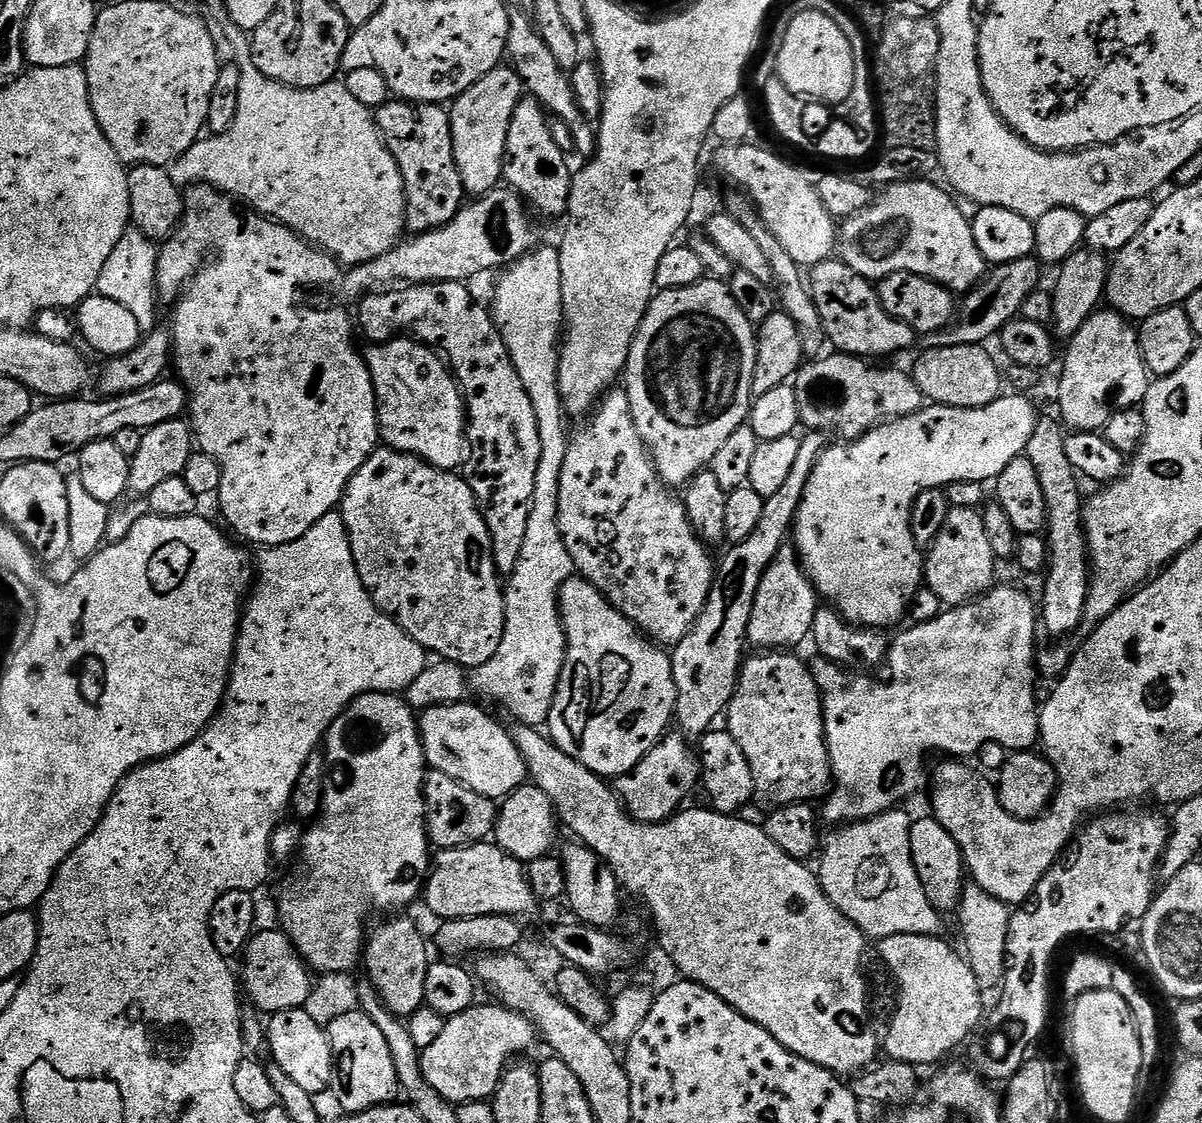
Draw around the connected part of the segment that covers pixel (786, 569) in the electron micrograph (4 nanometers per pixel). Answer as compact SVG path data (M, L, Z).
M792 546L781 548L762 574L754 610L750 614L747 643L757 644L760 650L788 650L791 644L800 644L812 635L814 614L818 607L818 593L804 571L799 555Z

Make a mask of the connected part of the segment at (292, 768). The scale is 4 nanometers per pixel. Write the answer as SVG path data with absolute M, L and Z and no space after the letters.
M333 510L330 514L326 514L314 526L310 526L310 530L306 530L306 534L302 534L302 538L298 538L294 542L279 544L273 548L265 547L261 552L264 553L261 554L260 560L258 556L258 575L254 580L254 591L243 609L240 635L236 637L236 654L232 675L228 679L228 693L224 695L224 703L220 705L219 713L212 724L216 730L222 730L222 734L226 736L228 748L234 750L232 756L238 760L236 764L242 766L244 772L248 776L252 776L258 784L270 784L270 790L274 792L276 800L285 800L291 805L292 794L282 792L278 784L296 786L308 760L317 755L316 747L319 744L321 747L325 743L328 727L347 710L349 704L353 704L355 700L367 692L403 693L422 674L424 668L428 667L430 656L421 644L414 642L414 638L410 638L410 634L406 634L406 630L398 627L396 621L391 616L387 616L372 601L372 595L364 589L364 583L358 574L358 566L354 562L346 522L339 511Z

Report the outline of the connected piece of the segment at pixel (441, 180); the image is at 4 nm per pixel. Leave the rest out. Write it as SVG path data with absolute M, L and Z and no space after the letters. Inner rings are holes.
M389 99L388 103L375 109L376 124L384 138L384 145L398 162L398 170L402 174L404 193L408 203L406 224L413 233L431 232L448 224L460 213L466 200L464 183L460 177L458 166L454 162L454 146L452 145L452 118L439 104L411 104L408 100Z

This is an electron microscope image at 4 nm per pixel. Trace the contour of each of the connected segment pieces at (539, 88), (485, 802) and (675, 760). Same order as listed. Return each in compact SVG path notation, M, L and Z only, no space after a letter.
M512 10L508 13L508 47L507 59L511 67L515 68L518 78L522 78L524 91L531 99L543 104L544 111L555 119L566 122L570 126L570 134L574 134L575 155L591 159L596 152L598 132L593 121L587 120L578 106L578 98L574 98L572 81L569 73L554 58L550 46L542 42L542 34L537 32L533 17L521 10Z
M432 770L426 776L426 819L428 835L437 849L466 848L487 841L493 835L498 817L497 801L470 790L462 782Z
M672 730L648 751L648 756L642 758L633 772L615 777L614 791L624 801L628 815L635 820L644 824L663 824L685 807L684 799L695 788L697 791L701 780L699 751L685 733Z

